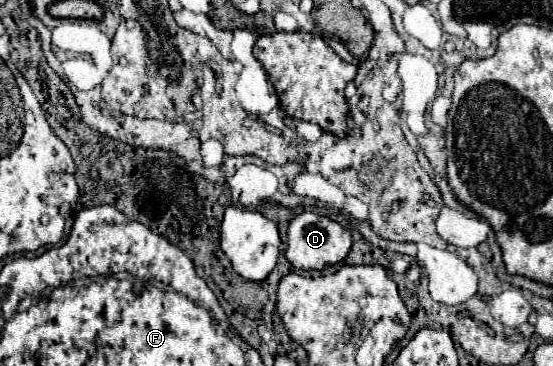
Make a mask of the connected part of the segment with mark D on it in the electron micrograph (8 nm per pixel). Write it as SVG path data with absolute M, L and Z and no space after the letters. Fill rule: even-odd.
M302 212L288 226L286 258L294 268L300 268L300 270L324 270L326 266L338 264L350 252L350 246L352 246L350 230L342 228L338 222L330 220L328 216L320 216L314 212Z

